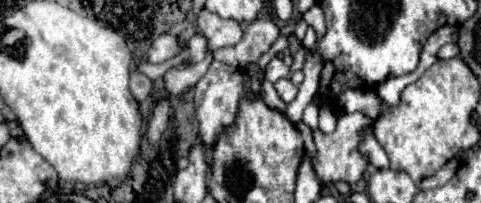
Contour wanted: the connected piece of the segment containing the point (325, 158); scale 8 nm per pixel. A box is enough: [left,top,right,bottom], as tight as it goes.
[312,112,372,186]

